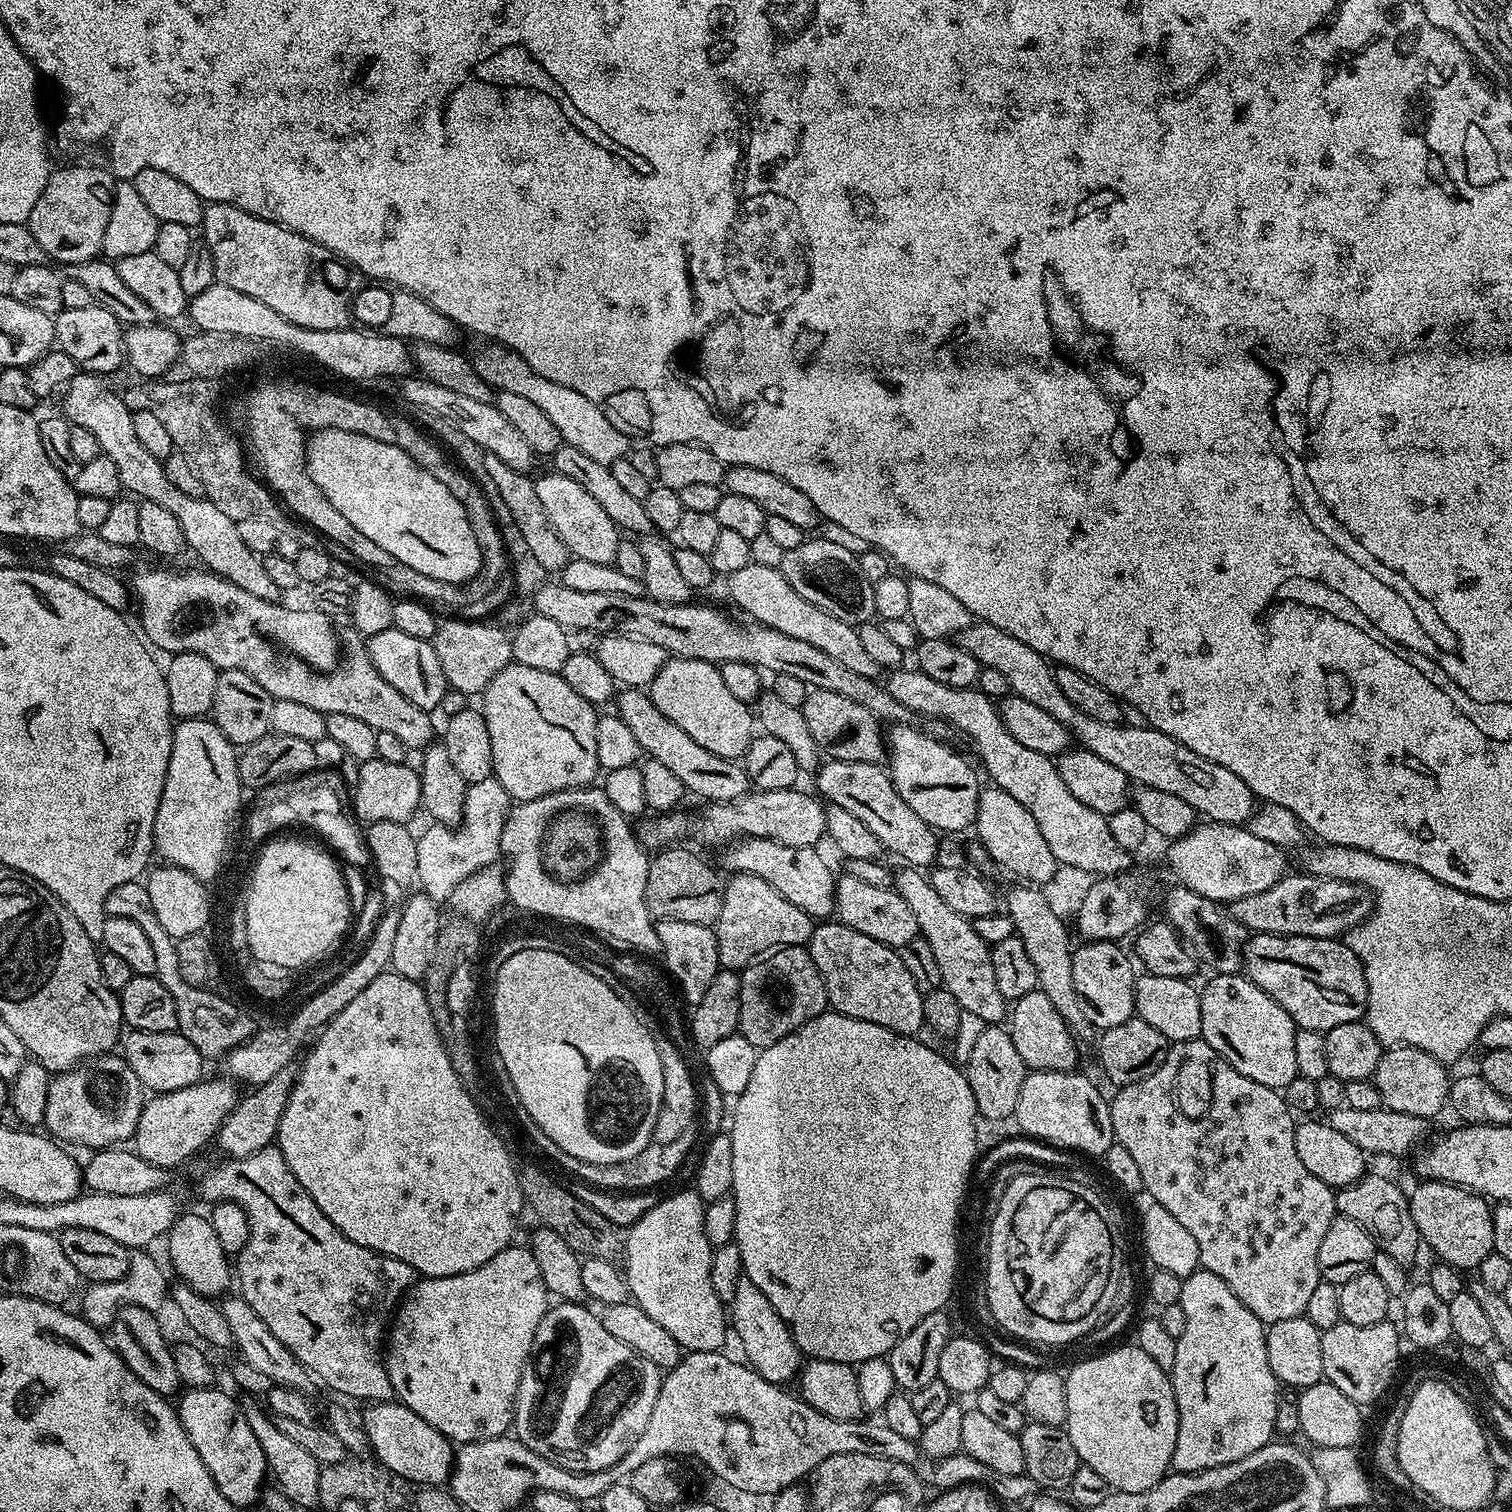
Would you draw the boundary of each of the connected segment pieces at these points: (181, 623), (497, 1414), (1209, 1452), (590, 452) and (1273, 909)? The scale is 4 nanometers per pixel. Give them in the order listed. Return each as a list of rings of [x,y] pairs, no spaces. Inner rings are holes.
[[[195,567],[184,568],[181,572],[176,568],[140,568],[130,579],[135,607],[136,604],[140,607],[138,628],[153,649],[161,648],[164,654],[202,654],[202,658],[210,658],[218,670],[242,670],[242,674],[250,674],[250,678],[275,699],[303,702],[325,714],[351,714],[374,726],[377,733],[395,734],[410,750],[423,750],[433,743],[435,736],[432,735],[435,732],[437,735],[438,728],[428,717],[431,716],[429,709],[414,706],[410,698],[398,694],[398,690],[378,674],[368,654],[365,637],[355,628],[339,628],[333,617],[317,612],[311,606],[283,608],[283,603],[254,598],[254,594],[238,590],[238,586],[223,580],[215,572]]]
[[[516,1247],[504,1248],[497,1256],[490,1258],[490,1262],[486,1262],[480,1268],[470,1270],[466,1274],[417,1279],[416,1283],[408,1289],[406,1295],[401,1299],[390,1324],[390,1335],[386,1340],[386,1363],[390,1382],[396,1391],[395,1399],[410,1410],[414,1410],[414,1414],[418,1414],[418,1418],[426,1418],[426,1422],[430,1422],[430,1426],[434,1426],[434,1430],[438,1430],[453,1442],[468,1444],[472,1440],[489,1440],[495,1436],[503,1436],[514,1424],[516,1395],[524,1373],[524,1364],[532,1349],[534,1334],[542,1322],[544,1313],[550,1307],[550,1293],[548,1287],[542,1282],[542,1274],[539,1273],[534,1254],[527,1247]]]
[[[1203,1270],[1191,1272],[1183,1282],[1179,1304],[1186,1313],[1186,1330],[1176,1337],[1176,1361],[1170,1373],[1178,1406],[1178,1442],[1172,1468],[1177,1472],[1205,1472],[1207,1468],[1238,1462],[1273,1443],[1282,1388],[1266,1358],[1266,1326],[1238,1302],[1234,1290],[1222,1278]]]
[[[488,342],[483,346],[485,348],[478,349],[470,356],[477,374],[496,392],[507,390],[510,394],[519,394],[529,402],[536,403],[549,416],[550,422],[554,422],[563,443],[574,446],[574,450],[582,450],[582,454],[594,458],[594,462],[609,466],[629,455],[630,437],[618,430],[618,426],[614,426],[614,422],[610,422],[600,407],[590,402],[590,398],[578,394],[578,390],[570,390],[570,386],[550,382],[550,378],[538,374],[538,370],[534,370],[526,358],[510,351],[503,344]]]
[[[1304,870],[1297,876],[1285,874],[1270,890],[1262,890],[1260,894],[1250,894],[1248,898],[1238,898],[1231,901],[1230,911],[1232,916],[1249,933],[1265,932],[1275,936],[1309,936],[1310,938],[1340,938],[1354,926],[1361,924],[1372,913],[1374,897],[1372,891],[1363,888],[1349,880],[1335,880],[1329,876],[1314,876],[1311,871]]]

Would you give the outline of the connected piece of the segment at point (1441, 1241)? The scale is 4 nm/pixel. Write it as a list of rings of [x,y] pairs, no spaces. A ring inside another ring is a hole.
[[[1425,1180],[1417,1183],[1417,1188],[1410,1192],[1408,1205],[1414,1218],[1414,1226],[1418,1226],[1418,1234],[1425,1245],[1432,1247],[1437,1261],[1453,1264],[1461,1270],[1479,1269],[1482,1258],[1486,1258],[1494,1246],[1494,1222],[1492,1221],[1493,1205],[1485,1197],[1469,1188],[1460,1188],[1457,1184],[1447,1184],[1441,1180]]]

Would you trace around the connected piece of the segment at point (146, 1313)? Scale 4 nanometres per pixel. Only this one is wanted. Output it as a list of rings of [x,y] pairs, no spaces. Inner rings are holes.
[[[125,1304],[116,1313],[116,1321],[112,1323],[110,1343],[126,1362],[128,1369],[146,1386],[150,1386],[150,1390],[165,1398],[172,1398],[172,1395],[175,1397],[181,1391],[182,1385],[178,1378],[178,1369],[174,1366],[173,1345],[168,1344],[156,1319],[158,1316],[155,1312],[140,1308],[136,1304]]]

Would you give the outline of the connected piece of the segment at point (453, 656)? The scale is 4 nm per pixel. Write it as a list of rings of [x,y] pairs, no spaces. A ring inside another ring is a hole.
[[[448,618],[444,621],[437,627],[436,634],[430,641],[438,654],[442,674],[449,688],[462,690],[462,694],[470,698],[475,697],[475,692],[476,695],[483,693],[484,687],[492,681],[494,674],[498,674],[506,665],[513,663],[511,635],[483,619]]]

